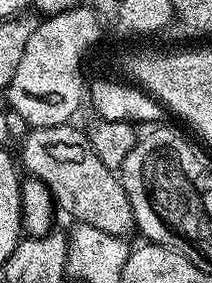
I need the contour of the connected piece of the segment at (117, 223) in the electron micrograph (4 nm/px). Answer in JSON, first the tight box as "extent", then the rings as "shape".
{"extent":[19,124,136,238],"shape":[[[75,124],[54,127],[29,128],[22,138],[19,160],[31,176],[47,185],[55,204],[64,208],[79,224],[98,227],[106,235],[127,238],[128,232],[136,229],[134,211],[130,199],[120,182],[117,170],[106,167],[88,141],[83,128],[75,129]]]}

